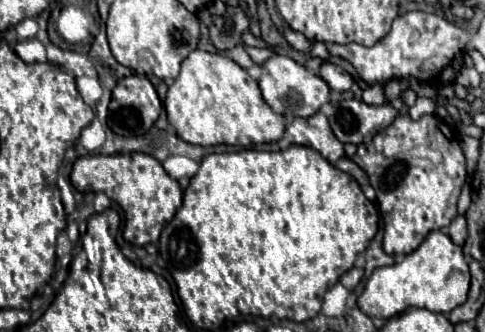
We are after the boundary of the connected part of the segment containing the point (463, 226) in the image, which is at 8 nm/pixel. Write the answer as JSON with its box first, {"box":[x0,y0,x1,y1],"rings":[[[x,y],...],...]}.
{"box":[449,215,467,247],"rings":[[[457,215],[453,219],[453,223],[449,225],[449,237],[455,241],[455,245],[463,247],[463,241],[467,239],[467,223],[465,223],[465,217]]]}

